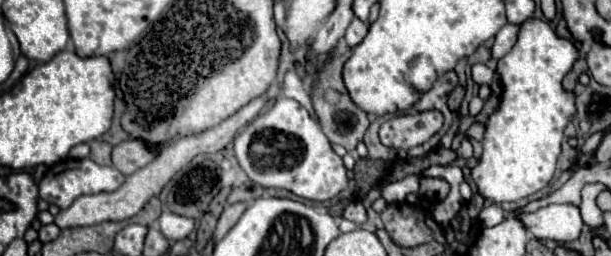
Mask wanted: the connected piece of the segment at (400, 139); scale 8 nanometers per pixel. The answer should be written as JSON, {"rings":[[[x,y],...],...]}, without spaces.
{"rings":[[[425,111],[415,115],[397,115],[385,121],[379,129],[379,139],[385,147],[411,149],[431,139],[443,125],[443,115]]]}

